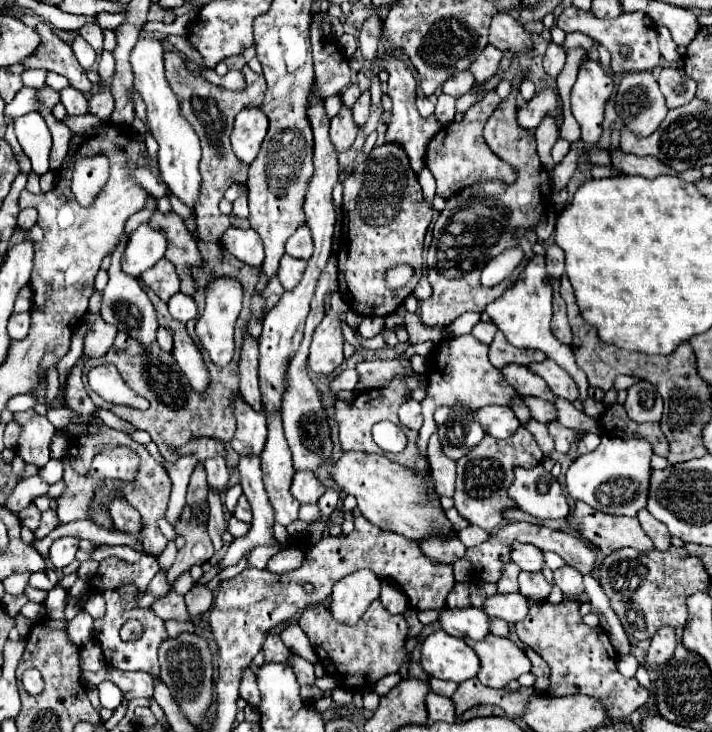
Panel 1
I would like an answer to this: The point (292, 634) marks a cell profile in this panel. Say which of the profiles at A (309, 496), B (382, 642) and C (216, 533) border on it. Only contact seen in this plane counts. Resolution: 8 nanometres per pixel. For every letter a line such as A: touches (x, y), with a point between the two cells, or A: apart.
A: apart
B: touches (307, 638)
C: apart

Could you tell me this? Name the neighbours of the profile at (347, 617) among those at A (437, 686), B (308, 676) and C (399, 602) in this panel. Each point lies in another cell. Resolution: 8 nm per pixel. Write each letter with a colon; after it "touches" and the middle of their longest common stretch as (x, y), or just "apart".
A: apart
B: apart
C: touches (380, 589)

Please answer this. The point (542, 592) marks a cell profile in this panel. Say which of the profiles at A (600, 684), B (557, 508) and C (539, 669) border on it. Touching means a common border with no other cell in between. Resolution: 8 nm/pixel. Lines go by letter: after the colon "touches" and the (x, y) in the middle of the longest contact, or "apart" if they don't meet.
A: touches (536, 598)
B: apart
C: apart

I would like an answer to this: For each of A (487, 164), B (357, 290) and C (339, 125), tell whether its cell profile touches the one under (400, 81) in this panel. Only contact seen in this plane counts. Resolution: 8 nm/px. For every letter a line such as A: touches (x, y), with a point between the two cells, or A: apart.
A: touches (427, 144)
B: touches (406, 156)
C: apart

